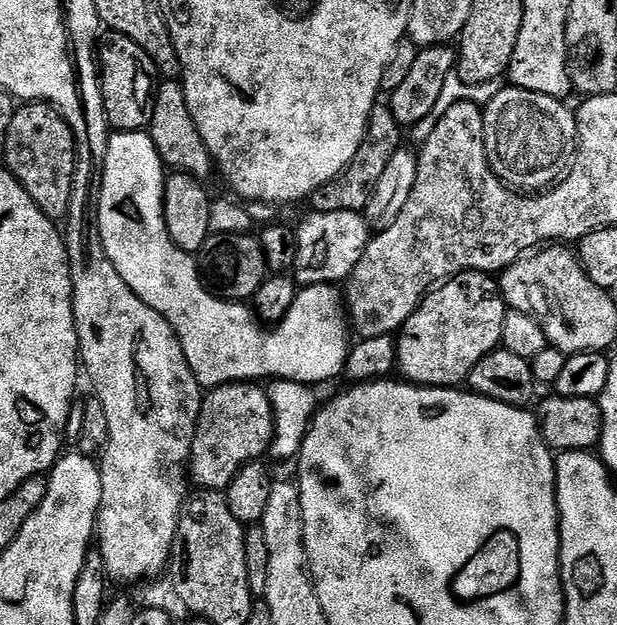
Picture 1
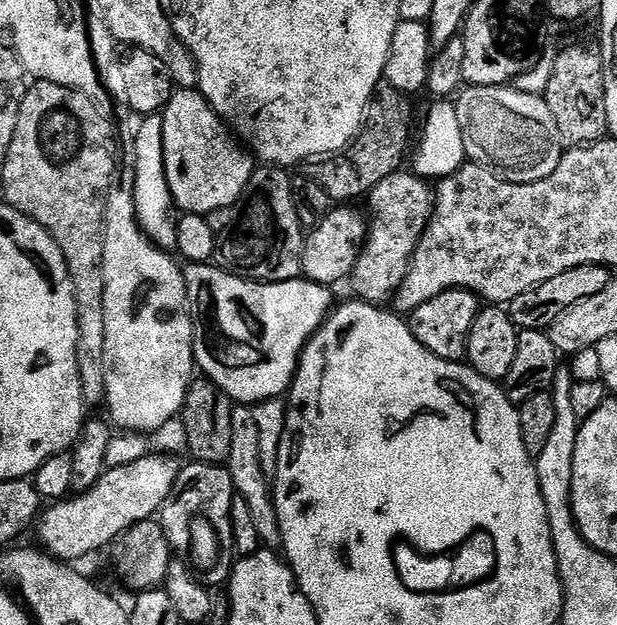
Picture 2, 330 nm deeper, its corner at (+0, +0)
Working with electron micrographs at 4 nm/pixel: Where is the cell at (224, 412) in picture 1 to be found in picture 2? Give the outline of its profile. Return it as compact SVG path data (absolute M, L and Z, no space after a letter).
M146 456L126 466L105 467L89 489L69 495L43 509L38 520L43 551L61 562L76 562L99 548L107 549L117 538L161 511L175 484L181 465L168 456Z

